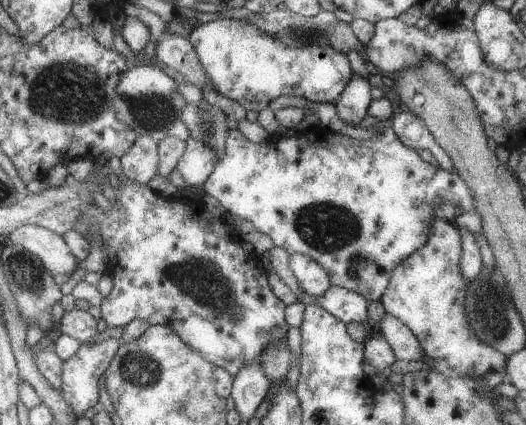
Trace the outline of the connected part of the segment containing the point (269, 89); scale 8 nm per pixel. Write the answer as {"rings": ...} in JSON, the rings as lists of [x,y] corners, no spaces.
{"rings":[[[219,19],[193,27],[188,40],[196,49],[201,65],[214,87],[222,96],[239,102],[247,111],[260,112],[269,102],[281,96],[300,97],[312,102],[332,103],[338,98],[353,75],[347,54],[330,46],[286,46],[280,39],[270,36],[248,19]]]}

